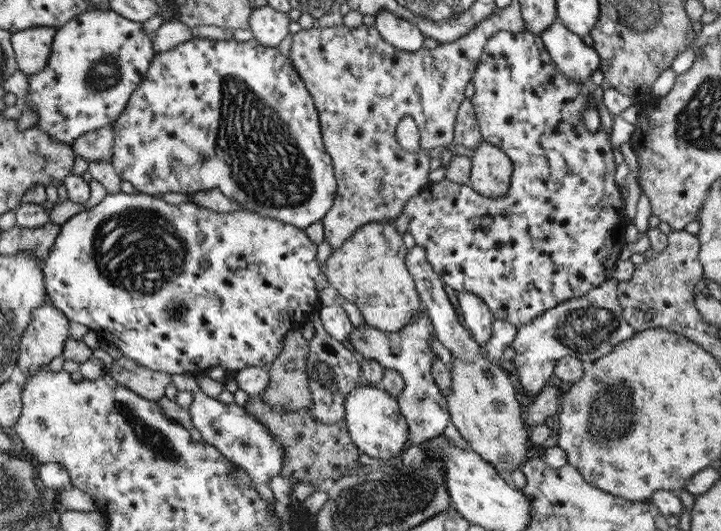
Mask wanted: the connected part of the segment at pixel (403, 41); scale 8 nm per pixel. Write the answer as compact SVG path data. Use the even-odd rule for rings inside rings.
M380 10L375 16L375 28L380 36L394 48L406 52L416 52L424 46L420 28L408 20L394 16L388 10Z

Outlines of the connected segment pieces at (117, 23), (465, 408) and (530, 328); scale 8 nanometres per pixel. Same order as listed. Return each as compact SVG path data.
M110 8L90 9L57 29L48 65L42 71L27 76L24 109L36 112L38 121L35 126L38 130L71 147L86 132L110 127L117 122L128 107L138 84L145 80L154 56L156 52L152 50L152 40L142 30L142 23L128 20Z
M485 354L477 356L472 362L454 358L449 372L451 382L445 399L452 424L459 435L470 443L470 450L496 467L500 476L508 479L529 458L526 442L530 433L522 421L521 405L510 378L496 362L487 360Z
M608 276L604 283L584 296L567 300L555 308L546 310L517 331L515 340L511 343L511 348L515 353L515 358L512 360L514 361L514 370L518 373L518 380L522 383L524 390L528 392L529 397L534 399L534 396L538 396L545 386L554 380L556 363L563 357L577 357L585 365L588 365L613 352L620 342L635 336L635 329L627 324L623 318L623 309L617 298L617 288L618 280Z

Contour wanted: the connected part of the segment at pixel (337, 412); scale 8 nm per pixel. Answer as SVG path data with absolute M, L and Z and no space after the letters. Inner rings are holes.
M316 308L313 311L310 313L310 321L316 329L316 334L309 342L309 354L306 356L306 377L309 381L312 398L310 406L312 416L314 416L314 420L318 420L318 424L343 423L344 418L346 418L346 410L344 410L346 395L356 386L364 384L359 357L347 350L340 342L333 340L329 334L326 334L325 328L322 328L323 322L320 322L319 309Z

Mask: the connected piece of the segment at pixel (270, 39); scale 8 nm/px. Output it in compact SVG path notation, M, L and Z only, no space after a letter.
M266 5L253 9L249 24L256 40L263 45L278 48L280 42L289 34L290 21L288 13L278 12L270 5Z

